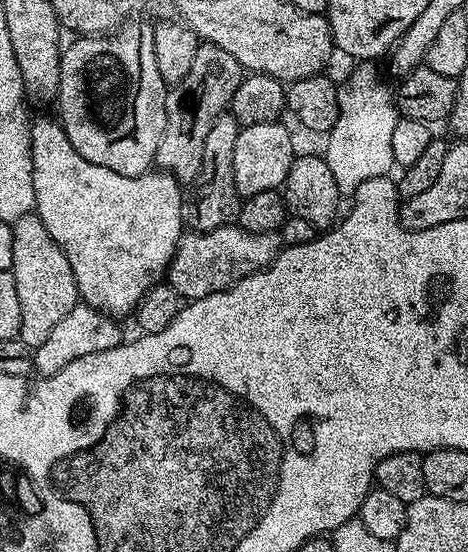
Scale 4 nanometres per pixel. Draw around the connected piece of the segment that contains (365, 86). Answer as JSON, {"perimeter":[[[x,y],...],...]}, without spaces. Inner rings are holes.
{"perimeter":[[[358,64],[350,74],[346,83],[341,83],[338,91],[338,119],[329,134],[328,152],[325,156],[328,168],[332,168],[332,177],[336,180],[339,195],[350,196],[364,184],[364,180],[373,178],[386,178],[395,169],[392,156],[392,132],[396,129],[399,112],[395,95],[382,82],[377,82],[378,74],[373,65]]]}

